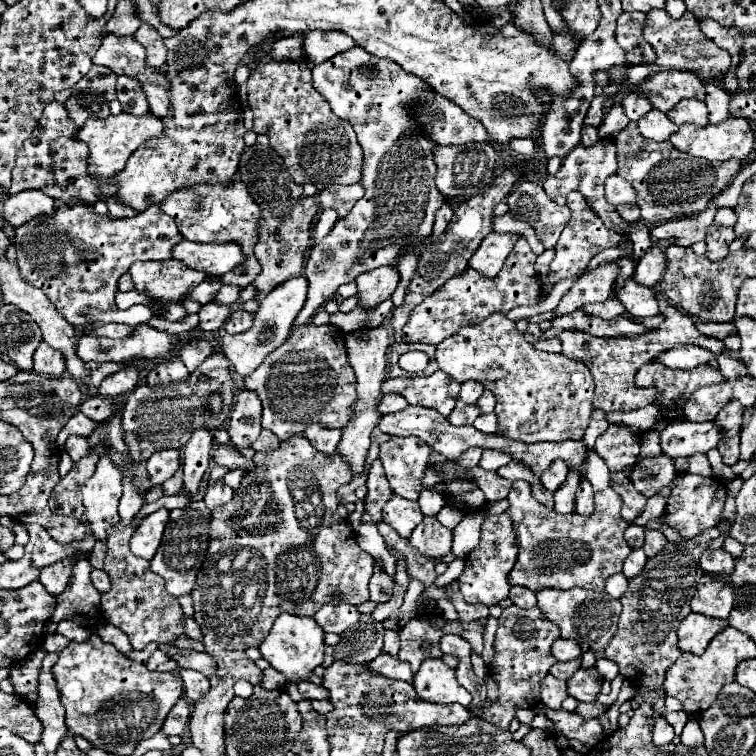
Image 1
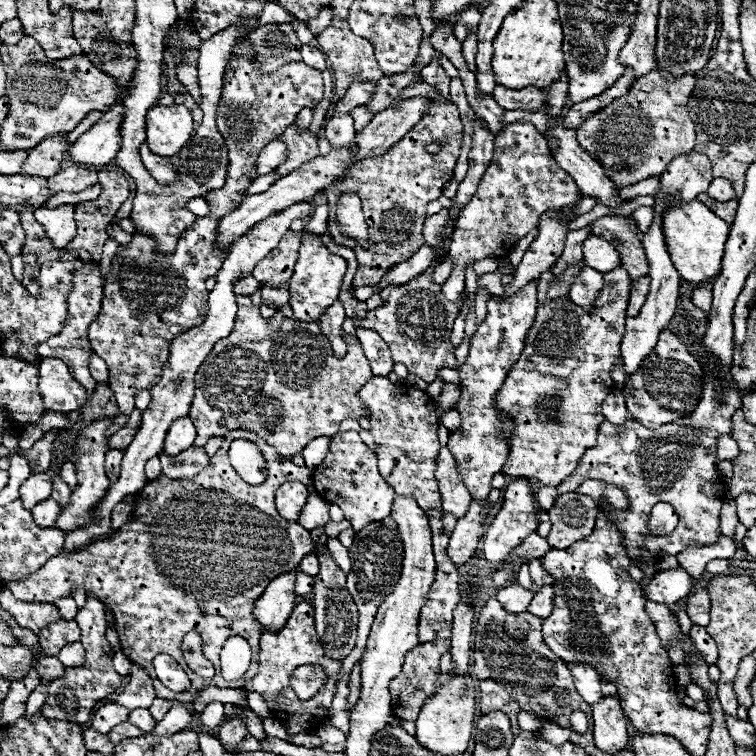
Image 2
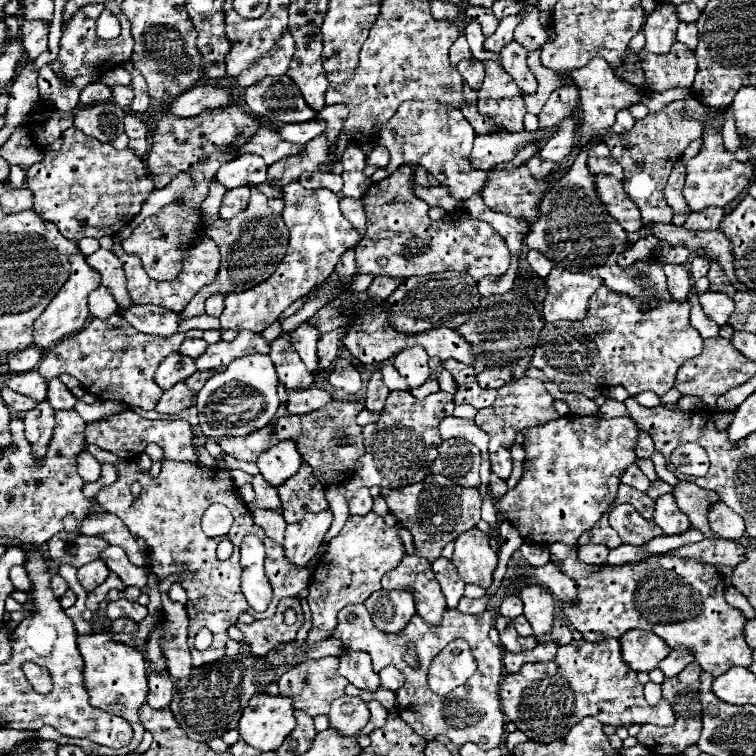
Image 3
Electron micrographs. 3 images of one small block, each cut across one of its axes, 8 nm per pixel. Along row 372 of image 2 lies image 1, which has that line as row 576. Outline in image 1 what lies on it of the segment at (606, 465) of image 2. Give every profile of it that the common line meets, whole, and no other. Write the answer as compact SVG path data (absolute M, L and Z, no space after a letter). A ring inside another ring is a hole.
M704 574L698 582L698 590L690 602L692 612L714 616L714 618L728 618L734 608L734 588L722 576Z

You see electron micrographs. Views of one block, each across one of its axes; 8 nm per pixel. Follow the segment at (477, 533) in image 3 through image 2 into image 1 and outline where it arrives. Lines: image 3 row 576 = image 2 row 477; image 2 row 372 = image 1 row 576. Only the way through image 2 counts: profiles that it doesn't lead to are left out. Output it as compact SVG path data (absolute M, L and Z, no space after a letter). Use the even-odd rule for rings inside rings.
M508 512L496 514L496 516L486 516L482 522L480 530L480 544L476 550L472 550L464 558L464 572L458 578L460 592L468 604L484 604L484 606L494 606L500 600L508 598L508 574L514 568L518 556L518 542L516 534L512 528L512 520Z

